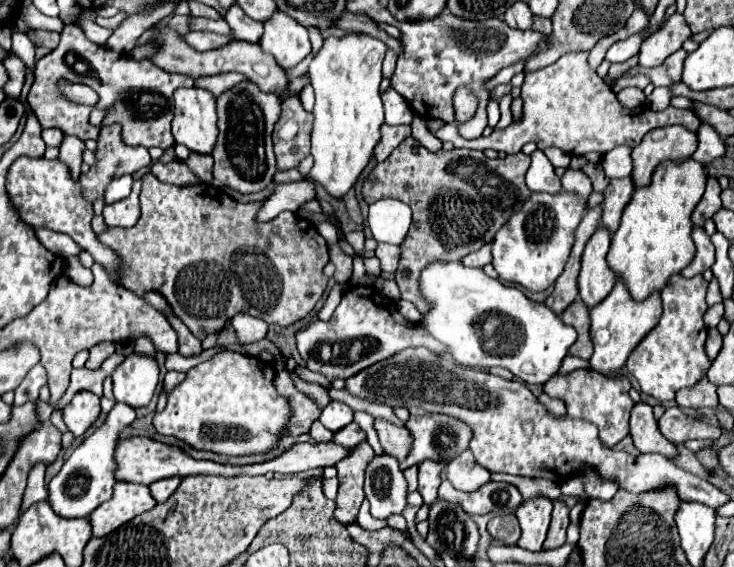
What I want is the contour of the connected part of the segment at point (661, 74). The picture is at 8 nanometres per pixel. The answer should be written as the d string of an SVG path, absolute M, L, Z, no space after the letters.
M678 49L676 53L672 53L672 57L666 57L662 65L652 68L644 68L637 65L628 70L624 77L631 77L635 74L642 73L642 75L648 75L656 87L658 85L672 85L674 81L680 81L686 55L688 53L684 49Z

